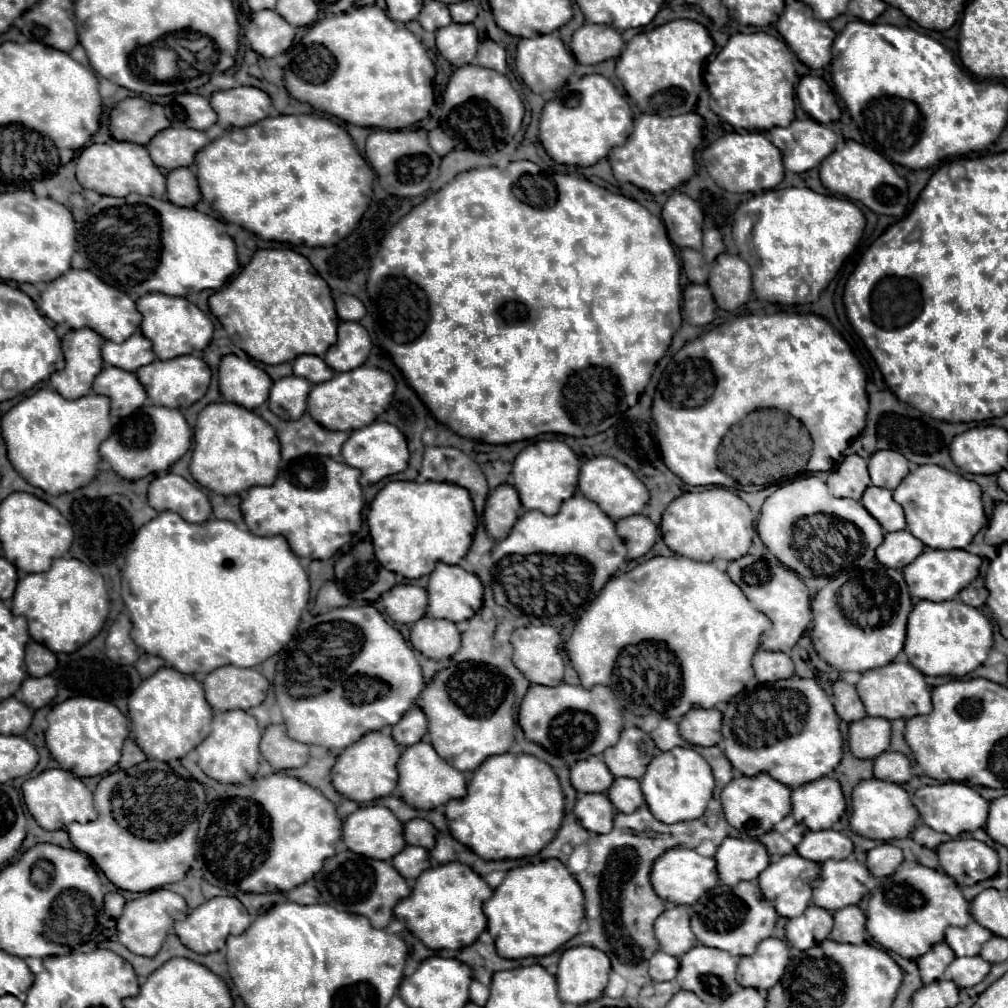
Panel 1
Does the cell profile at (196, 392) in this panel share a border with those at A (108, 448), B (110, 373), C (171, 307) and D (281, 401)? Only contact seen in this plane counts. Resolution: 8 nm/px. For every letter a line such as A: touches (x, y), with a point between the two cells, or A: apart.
A: touches (165, 406)
B: touches (142, 386)
C: touches (177, 356)
D: apart

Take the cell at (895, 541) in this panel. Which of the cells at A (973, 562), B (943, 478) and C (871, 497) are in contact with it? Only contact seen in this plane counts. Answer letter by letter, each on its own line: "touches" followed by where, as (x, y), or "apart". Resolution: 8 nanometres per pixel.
A: touches (913, 560)
B: touches (916, 537)
C: touches (895, 531)

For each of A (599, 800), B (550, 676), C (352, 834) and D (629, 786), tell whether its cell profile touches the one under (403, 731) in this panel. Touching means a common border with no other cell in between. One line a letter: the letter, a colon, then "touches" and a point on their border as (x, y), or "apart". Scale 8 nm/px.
A: apart
B: apart
C: apart
D: apart

